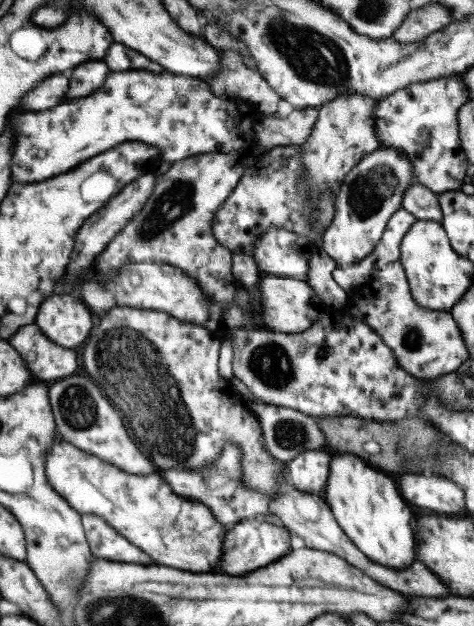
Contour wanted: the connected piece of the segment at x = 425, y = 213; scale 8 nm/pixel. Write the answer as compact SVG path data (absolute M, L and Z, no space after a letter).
M416 183L406 185L401 197L401 208L413 215L416 220L439 222L442 218L437 194Z

